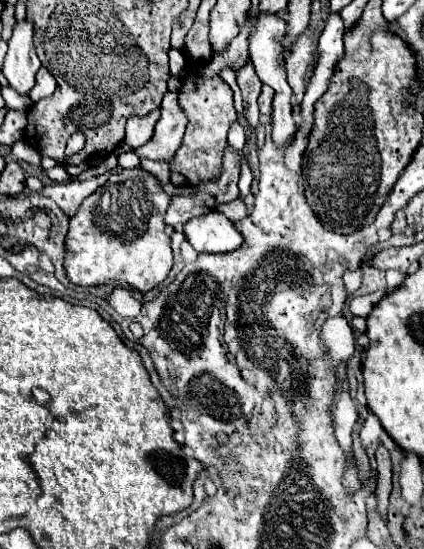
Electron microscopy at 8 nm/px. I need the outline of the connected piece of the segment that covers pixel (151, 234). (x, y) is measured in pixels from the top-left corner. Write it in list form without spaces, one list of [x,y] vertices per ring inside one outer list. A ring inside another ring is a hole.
[[[142,168],[112,172],[108,182],[90,194],[76,216],[70,218],[70,230],[66,234],[66,258],[64,268],[72,284],[78,286],[100,286],[110,280],[126,282],[128,286],[140,290],[142,294],[154,290],[172,268],[172,248],[170,236],[166,234],[164,214],[170,206],[172,196],[166,194],[160,182]]]

